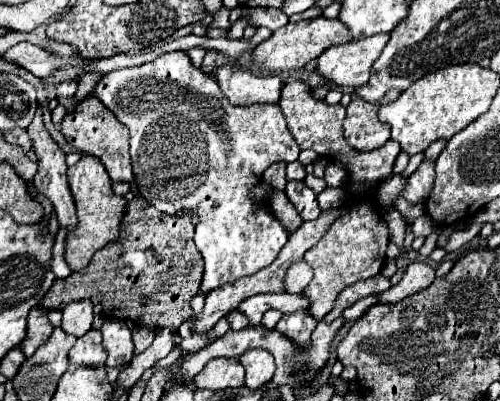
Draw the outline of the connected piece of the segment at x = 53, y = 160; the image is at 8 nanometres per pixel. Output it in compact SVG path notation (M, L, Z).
M41 108L37 110L31 126L27 128L31 140L33 140L33 150L37 154L37 164L39 164L39 170L33 178L35 182L35 188L37 192L45 194L53 208L55 208L55 214L57 214L57 220L59 220L59 226L65 228L67 232L71 232L75 226L77 226L77 214L75 214L75 200L73 200L73 194L71 194L71 188L69 188L69 182L67 182L67 164L65 164L65 152L53 142L53 138L49 136L49 132L43 128L43 120L41 120Z

